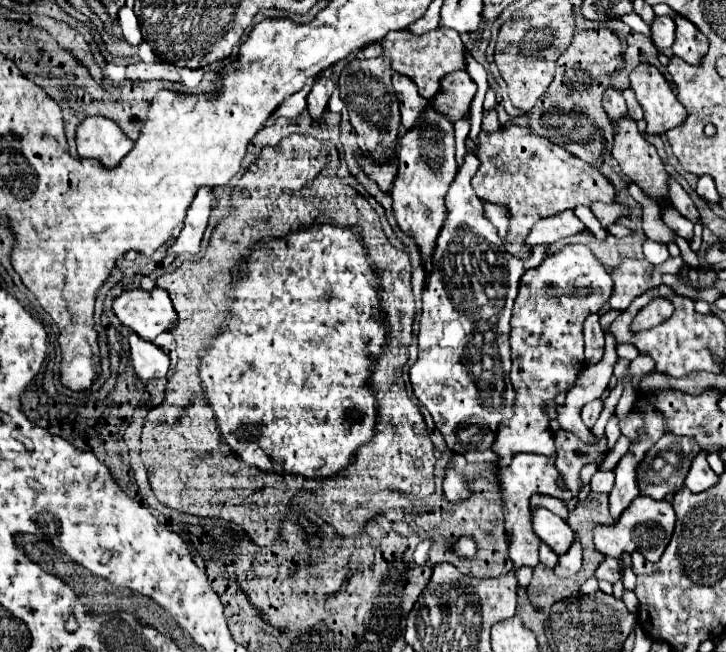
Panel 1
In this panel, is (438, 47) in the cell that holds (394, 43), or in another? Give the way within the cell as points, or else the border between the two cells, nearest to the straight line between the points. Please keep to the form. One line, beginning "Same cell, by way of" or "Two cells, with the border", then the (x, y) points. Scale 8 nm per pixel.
Same cell, by way of (418, 58)

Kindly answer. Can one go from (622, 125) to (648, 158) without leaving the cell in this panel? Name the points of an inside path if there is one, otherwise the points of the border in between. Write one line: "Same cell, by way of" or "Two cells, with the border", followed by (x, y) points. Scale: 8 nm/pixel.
Same cell, by way of (625, 125)

